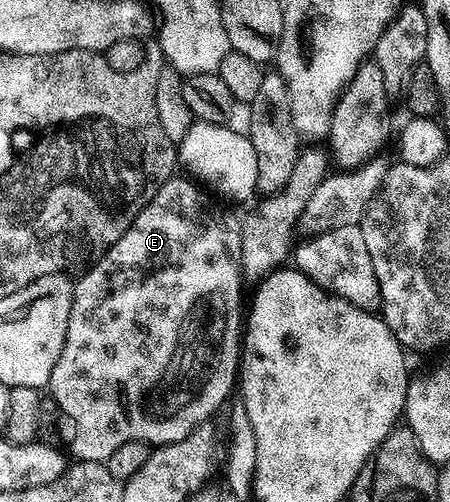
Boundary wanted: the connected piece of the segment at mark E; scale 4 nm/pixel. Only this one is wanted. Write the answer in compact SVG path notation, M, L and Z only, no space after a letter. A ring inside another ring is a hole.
M184 175L173 176L172 180L157 191L154 199L150 199L145 205L143 211L132 220L130 227L122 235L122 239L118 239L118 243L114 243L102 256L97 257L94 264L87 271L79 274L78 280L72 287L72 306L70 307L70 323L66 327L66 343L62 347L62 355L58 355L58 363L54 363L54 371L50 375L48 384L46 386L47 392L56 400L56 408L66 420L72 424L72 429L64 429L62 433L62 441L66 446L68 444L67 452L73 453L73 458L76 461L98 461L106 463L110 459L110 455L114 455L114 451L118 451L118 447L122 447L122 443L130 443L131 441L144 441L149 447L158 445L169 445L178 439L186 439L186 435L190 435L194 431L194 427L201 425L203 421L215 418L215 413L219 411L220 404L227 402L233 396L234 390L238 385L238 370L240 367L240 354L242 352L242 309L240 313L240 285L242 286L242 274L240 271L240 244L242 243L242 235L240 234L240 226L242 224L241 218L235 217L232 213L227 213L223 209L223 204L217 203L195 180L189 179Z

